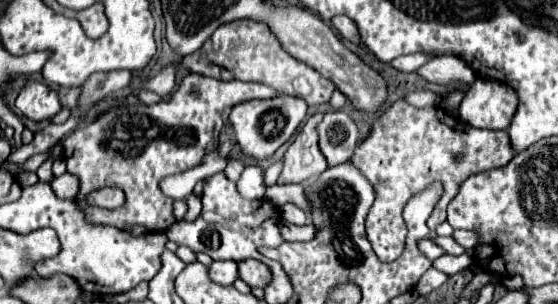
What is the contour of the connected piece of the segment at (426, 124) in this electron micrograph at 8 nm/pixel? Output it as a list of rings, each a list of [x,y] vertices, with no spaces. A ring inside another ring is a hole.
[[[394,102],[374,122],[370,136],[356,148],[350,158],[352,164],[368,176],[376,188],[376,200],[366,216],[366,236],[382,262],[392,262],[404,252],[406,224],[402,220],[402,208],[414,190],[422,190],[426,184],[440,180],[444,184],[444,196],[436,204],[428,228],[430,238],[434,228],[446,220],[446,206],[458,194],[460,184],[478,172],[502,168],[514,158],[508,132],[504,130],[476,130],[460,118],[448,114],[444,108],[414,108],[408,102]],[[462,156],[460,162],[454,158]]]

